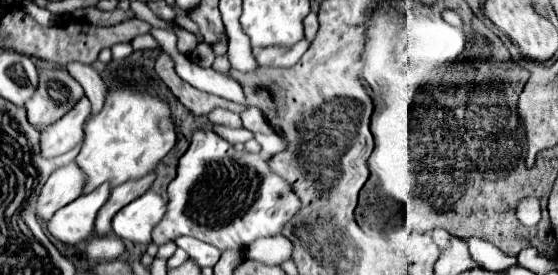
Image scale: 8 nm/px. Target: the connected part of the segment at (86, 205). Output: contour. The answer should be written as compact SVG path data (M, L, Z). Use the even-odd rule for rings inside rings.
M101 184L89 194L79 196L71 204L63 206L53 214L53 218L47 222L49 232L65 242L65 244L77 244L93 236L95 232L95 218L105 200L109 200L111 184Z

